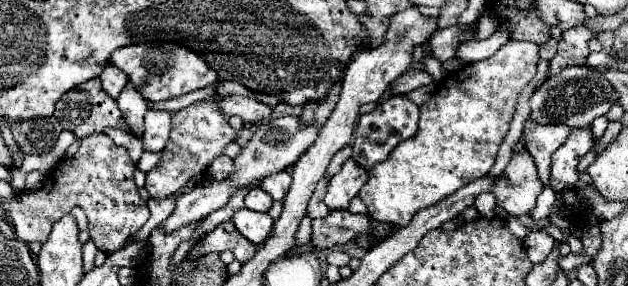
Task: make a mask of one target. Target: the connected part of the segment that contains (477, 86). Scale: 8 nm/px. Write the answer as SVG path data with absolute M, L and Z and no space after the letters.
M509 40L491 58L465 66L463 80L445 78L437 92L421 104L419 132L397 144L385 162L369 170L369 182L359 192L369 216L403 228L419 210L441 202L471 180L487 176L507 136L517 96L535 76L537 60L537 44Z

